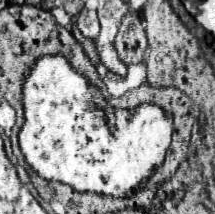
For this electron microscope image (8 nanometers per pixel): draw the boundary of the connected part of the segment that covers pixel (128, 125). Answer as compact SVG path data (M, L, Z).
M42 55L36 59L22 85L24 125L18 133L20 149L26 163L46 181L66 183L80 193L132 197L140 189L140 183L146 183L164 163L164 155L172 141L172 115L152 103L142 103L134 109L114 109L106 99L94 103L94 95L100 95L100 89L80 75L64 55Z

